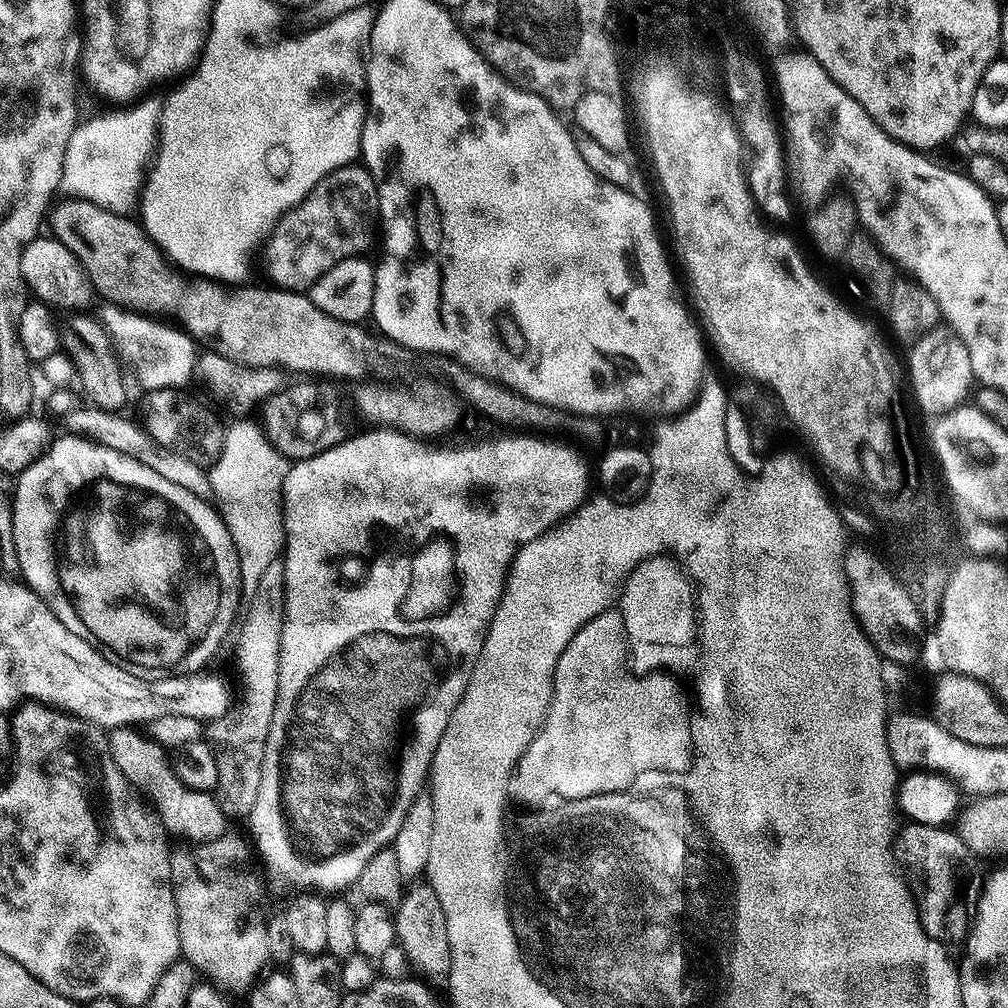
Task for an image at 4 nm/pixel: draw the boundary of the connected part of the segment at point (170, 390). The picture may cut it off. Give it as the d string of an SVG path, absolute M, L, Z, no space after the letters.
M173 386L145 391L139 419L158 446L166 446L166 450L174 450L174 454L182 454L182 458L190 458L190 462L208 470L222 454L226 424L206 401L178 389Z

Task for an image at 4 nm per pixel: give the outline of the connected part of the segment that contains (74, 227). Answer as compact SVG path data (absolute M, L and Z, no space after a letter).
M66 198L62 202L60 205L57 203L51 209L51 235L58 242L62 242L67 250L72 251L83 264L85 274L89 276L90 282L95 288L95 295L100 298L105 296L109 305L129 309L147 317L168 318L166 316L173 316L177 321L172 320L189 334L197 345L205 344L203 347L209 352L217 352L220 356L230 358L248 368L286 370L286 362L282 358L278 358L288 348L290 332L286 328L290 324L298 324L302 328L304 320L306 320L304 312L308 312L308 306L312 310L310 322L318 322L318 318L324 313L322 310L318 310L318 306L314 306L312 299L304 292L289 292L287 288L275 286L227 288L224 285L227 283L220 280L193 278L170 263L168 256L144 231L143 223L137 222L131 215L120 215L86 200Z

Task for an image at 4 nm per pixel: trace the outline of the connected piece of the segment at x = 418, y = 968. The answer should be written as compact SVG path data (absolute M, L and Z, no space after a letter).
M418 882L412 887L407 889L394 910L396 943L400 945L402 954L406 954L409 969L429 988L440 990L450 978L450 934L446 914L442 914L442 902L438 902L438 894L434 894L428 883Z

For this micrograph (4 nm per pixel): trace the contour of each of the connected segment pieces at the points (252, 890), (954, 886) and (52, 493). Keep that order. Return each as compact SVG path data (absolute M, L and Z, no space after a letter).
M225 834L217 840L207 840L193 847L193 852L180 852L172 856L172 889L178 910L180 955L195 966L201 977L207 978L217 989L228 994L247 993L261 979L260 971L270 964L270 947L267 946L269 921L260 905L264 900L261 873L254 863L254 852L249 841L245 837L244 840L240 836Z
M908 822L894 837L896 863L908 885L912 899L916 901L919 922L928 937L949 942L954 934L948 926L952 902L960 884L960 856L969 855L968 847L955 831L944 829L940 824Z
M71 434L57 435L48 445L47 452L35 460L30 467L15 477L16 493L10 498L13 516L13 538L11 551L16 551L16 564L20 567L23 583L38 593L46 606L78 638L90 642L114 666L135 676L155 678L157 676L186 676L196 674L220 648L228 631L237 623L236 611L242 608L242 591L239 572L239 556L231 540L223 518L205 497L192 494L175 482L162 478L142 462L110 450L110 446L95 444L84 436Z

